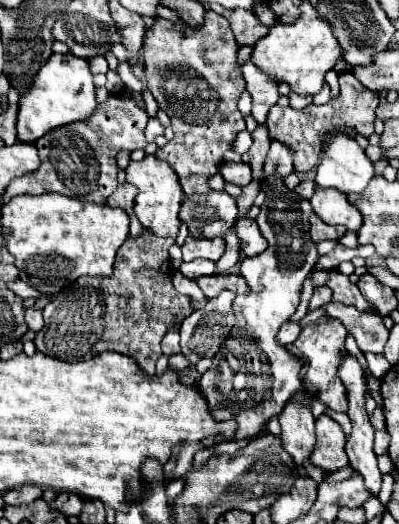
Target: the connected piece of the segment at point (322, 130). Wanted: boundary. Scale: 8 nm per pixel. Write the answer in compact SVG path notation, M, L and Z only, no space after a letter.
M344 72L340 74L340 94L328 104L322 104L322 106L310 104L304 110L294 110L290 106L280 108L278 104L272 106L266 120L268 136L270 140L278 140L292 150L294 172L310 172L316 168L322 154L322 142L332 128L346 126L346 128L354 128L364 136L370 136L374 132L376 106L378 106L378 94L362 88L362 84L358 84L358 80L350 72Z

